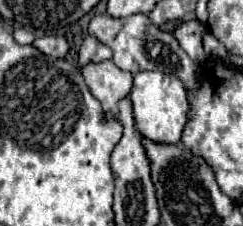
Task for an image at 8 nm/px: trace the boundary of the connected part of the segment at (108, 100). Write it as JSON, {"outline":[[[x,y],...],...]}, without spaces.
{"outline":[[[113,60],[85,64],[81,72],[83,72],[83,78],[87,80],[91,94],[101,102],[105,116],[107,118],[117,116],[119,100],[127,98],[131,92],[133,74],[117,68]]]}

